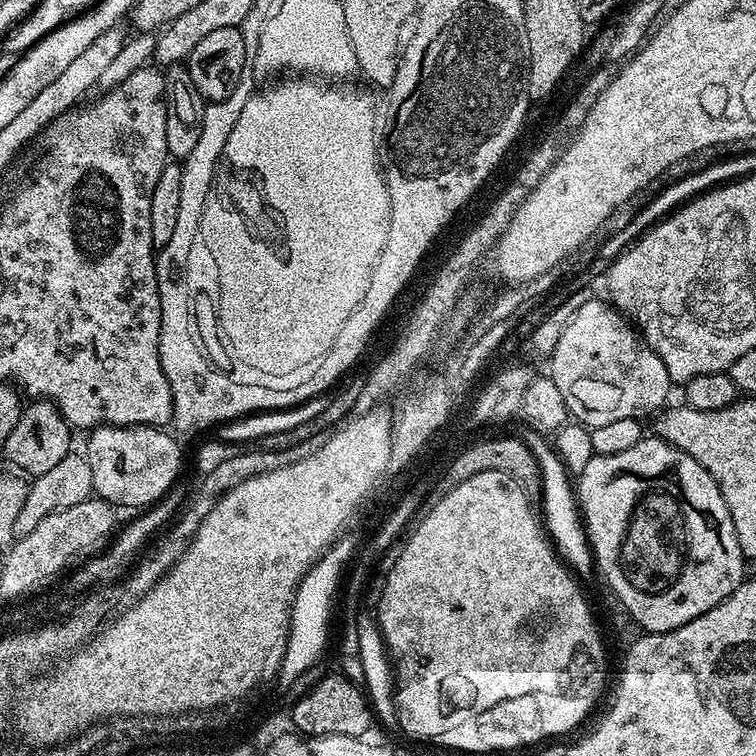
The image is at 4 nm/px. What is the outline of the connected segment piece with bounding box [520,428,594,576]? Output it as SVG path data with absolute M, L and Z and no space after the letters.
M523 429L520 434L525 445L532 449L535 460L539 464L541 480L541 503L542 522L549 536L549 539L557 546L561 557L567 565L579 576L588 576L594 572L594 557L591 551L591 544L588 542L587 533L584 531L583 519L579 512L578 500L574 491L574 486L570 484L571 475L560 457L551 445L544 445L545 437L543 433L536 429Z

